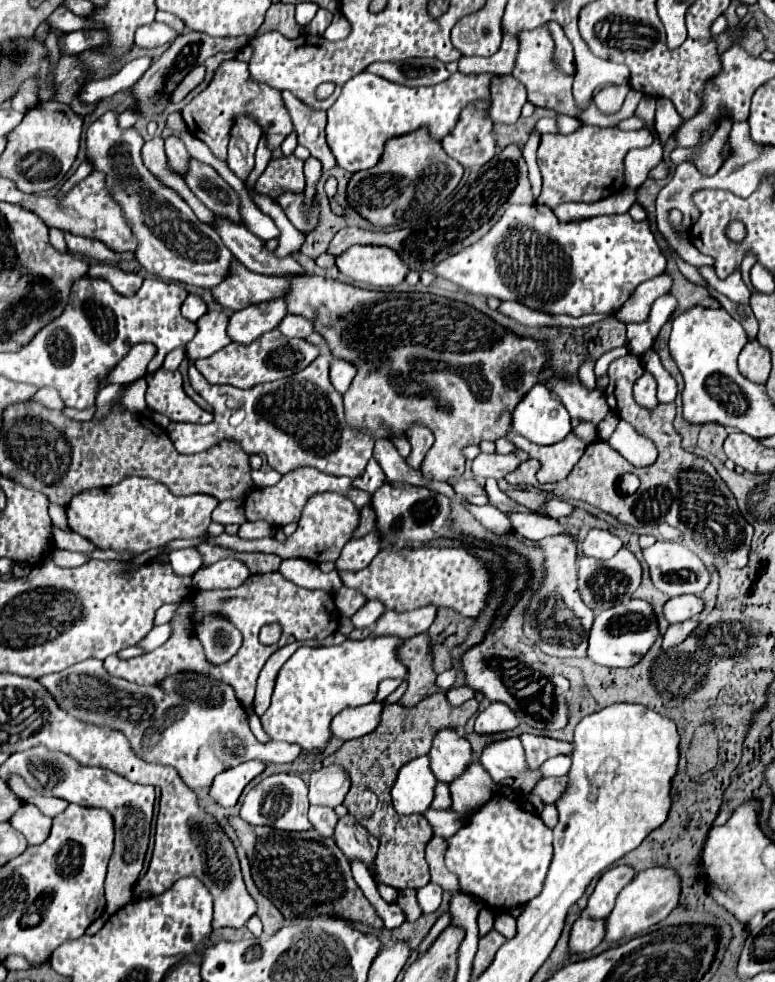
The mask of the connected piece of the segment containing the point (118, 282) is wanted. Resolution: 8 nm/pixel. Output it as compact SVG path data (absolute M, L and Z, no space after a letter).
M92 264L88 272L90 272L90 276L108 280L112 284L112 288L122 296L132 296L134 292L140 290L140 286L144 282L144 278L140 278L138 274L124 272L122 268L112 266L112 264Z

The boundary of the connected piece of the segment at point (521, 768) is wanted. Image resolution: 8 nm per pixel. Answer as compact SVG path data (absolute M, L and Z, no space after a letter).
M508 738L502 742L494 742L484 748L482 766L494 778L494 782L502 782L504 778L512 778L518 784L520 794L530 794L536 780L542 780L540 768L530 770L524 762L524 748L518 738Z

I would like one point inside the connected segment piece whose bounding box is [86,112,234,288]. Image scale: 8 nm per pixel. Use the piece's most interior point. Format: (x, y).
(174, 245)

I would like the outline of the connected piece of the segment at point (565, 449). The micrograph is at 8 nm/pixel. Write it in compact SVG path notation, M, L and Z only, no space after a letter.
M514 432L508 434L508 440L514 442L520 450L528 452L532 458L540 460L542 468L536 474L540 482L564 480L586 448L586 442L582 442L574 432L570 432L560 444L554 444L554 446L536 446Z

